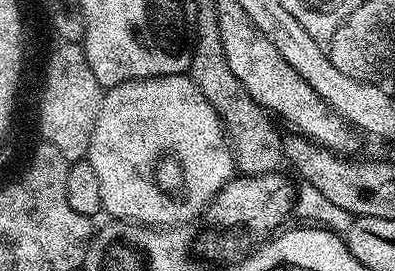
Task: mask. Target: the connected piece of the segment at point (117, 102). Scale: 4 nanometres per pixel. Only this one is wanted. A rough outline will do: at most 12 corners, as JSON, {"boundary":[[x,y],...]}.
{"boundary":[[187,73],[103,92],[112,220],[179,229],[237,175]]}

